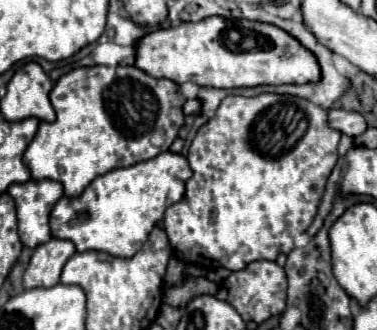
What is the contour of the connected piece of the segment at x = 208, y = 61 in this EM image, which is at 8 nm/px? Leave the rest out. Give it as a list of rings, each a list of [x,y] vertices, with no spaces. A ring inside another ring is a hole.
[[[209,17],[199,23],[181,23],[169,29],[157,29],[145,35],[137,45],[135,67],[143,69],[153,77],[173,79],[175,83],[197,83],[199,87],[219,87],[219,89],[235,89],[235,87],[257,87],[257,85],[305,85],[319,83],[321,65],[317,57],[305,49],[295,37],[287,31],[279,29],[271,23],[249,21],[249,19],[225,19],[225,17]]]

